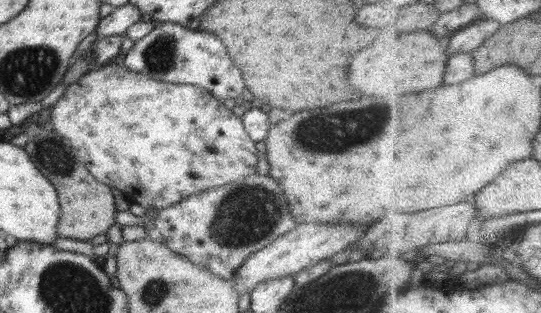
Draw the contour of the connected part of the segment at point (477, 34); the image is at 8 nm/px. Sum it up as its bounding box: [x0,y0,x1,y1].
[449,19,504,56]

